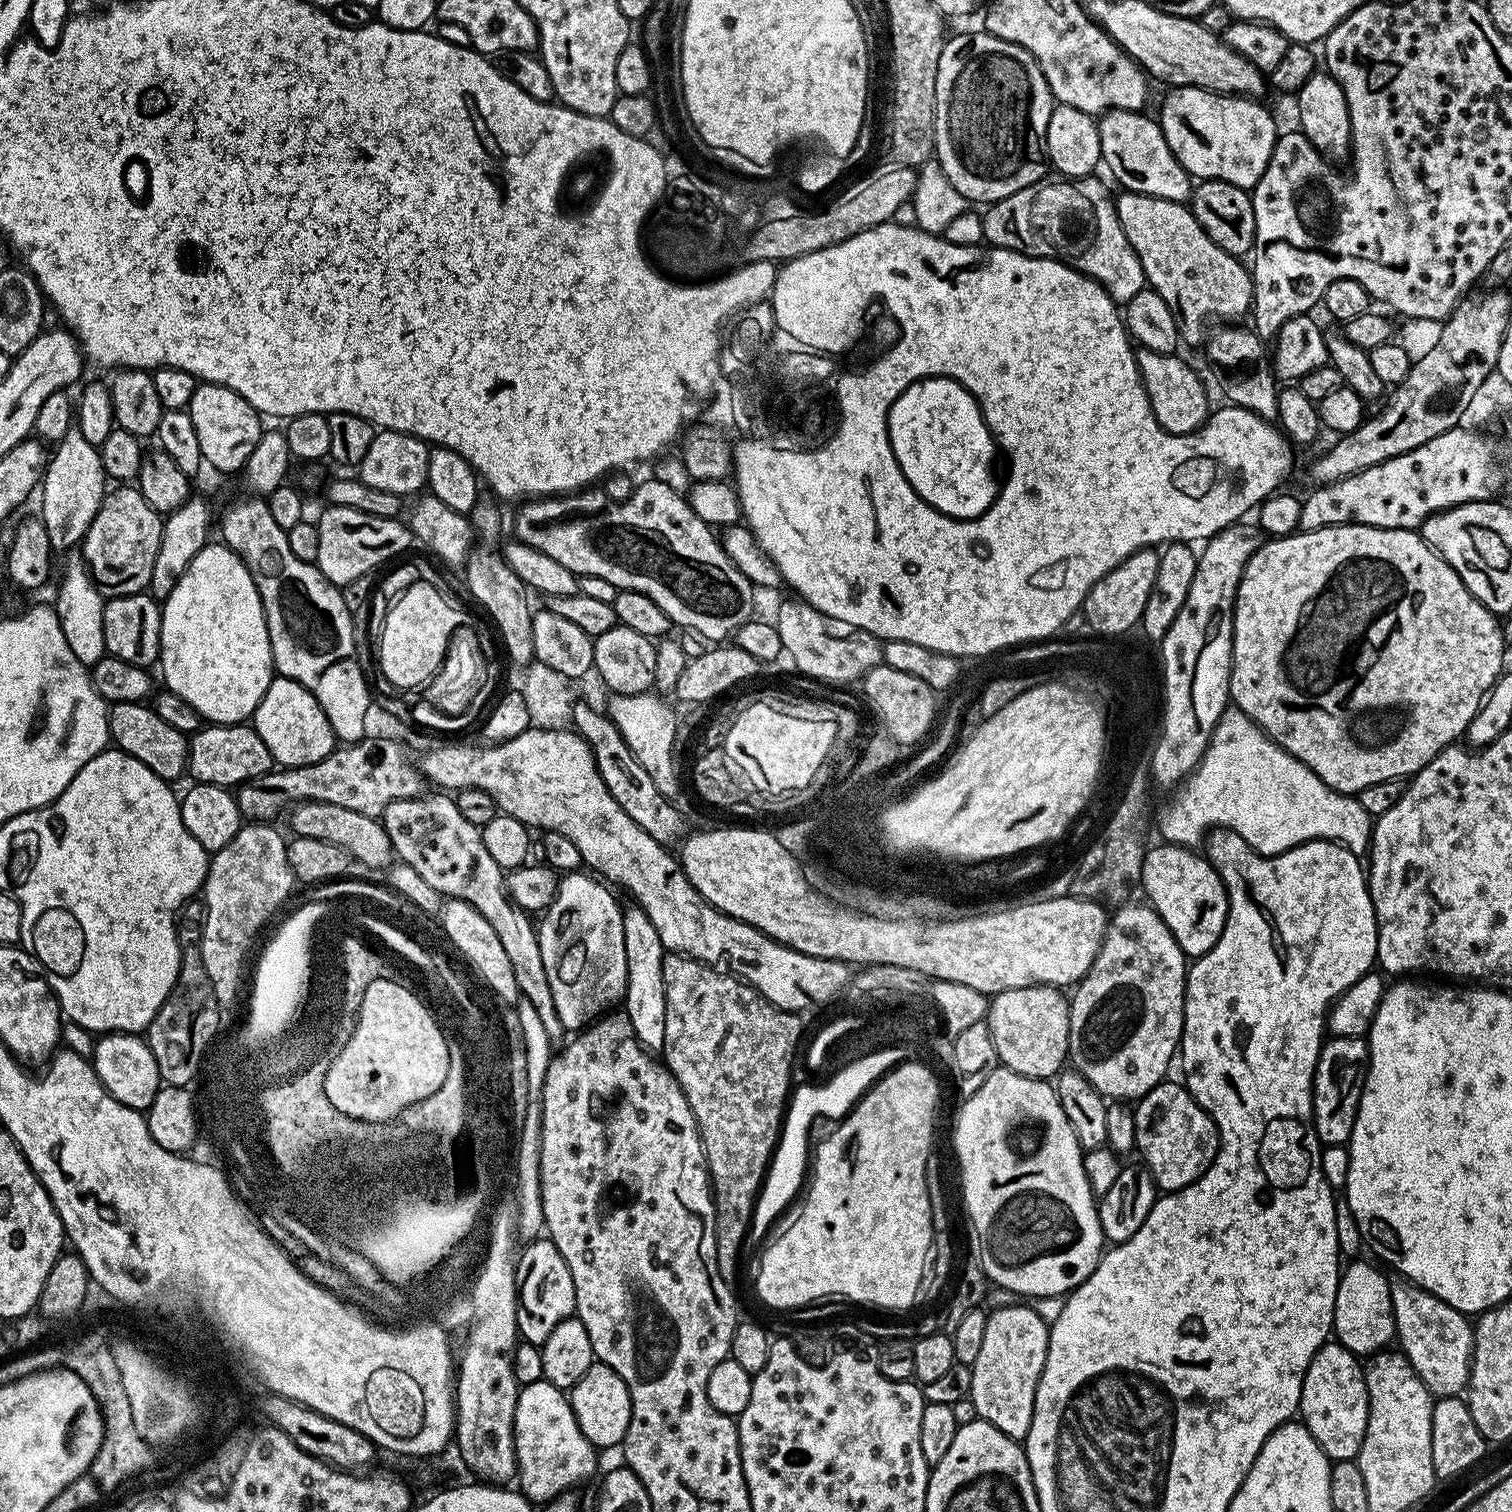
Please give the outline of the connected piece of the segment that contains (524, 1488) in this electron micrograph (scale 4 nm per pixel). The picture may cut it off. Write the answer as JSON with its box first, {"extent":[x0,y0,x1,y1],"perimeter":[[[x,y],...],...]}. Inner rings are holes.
{"extent":[513,1379,598,1506],"perimeter":[[[538,1379],[523,1385],[517,1394],[517,1410],[514,1412],[513,1434],[516,1447],[516,1471],[518,1473],[518,1488],[524,1497],[533,1505],[543,1506],[562,1493],[575,1489],[575,1484],[583,1482],[587,1476],[596,1472],[596,1456],[598,1450],[578,1430],[578,1422],[574,1418],[572,1401],[566,1395],[565,1389],[554,1386],[546,1379]]]}

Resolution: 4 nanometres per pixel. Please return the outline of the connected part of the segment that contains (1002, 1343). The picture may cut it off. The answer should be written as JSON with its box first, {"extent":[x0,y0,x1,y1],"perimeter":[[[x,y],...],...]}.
{"extent":[971,1303,1049,1442],"perimeter":[[[1027,1303],[1008,1304],[1005,1308],[991,1309],[986,1322],[986,1334],[982,1337],[982,1351],[972,1363],[972,1394],[971,1400],[976,1407],[977,1417],[990,1422],[1002,1434],[1012,1440],[1023,1442],[1030,1430],[1030,1420],[1034,1418],[1034,1394],[1038,1390],[1038,1382],[1042,1370],[1046,1366],[1048,1353],[1049,1325],[1032,1308],[1027,1308]]]}

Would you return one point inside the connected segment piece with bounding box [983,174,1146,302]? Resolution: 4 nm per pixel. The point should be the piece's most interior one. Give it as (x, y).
(1079, 226)

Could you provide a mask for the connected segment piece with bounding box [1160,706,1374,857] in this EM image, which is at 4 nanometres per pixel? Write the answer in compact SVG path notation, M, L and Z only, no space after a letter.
M1234 706L1225 708L1210 742L1196 767L1171 793L1168 805L1160 812L1160 832L1165 841L1181 848L1195 849L1203 841L1209 828L1229 828L1264 856L1277 856L1311 840L1333 840L1353 854L1363 857L1372 842L1373 817L1362 810L1359 799L1346 792L1335 792L1322 782L1312 768L1278 746L1246 714Z

